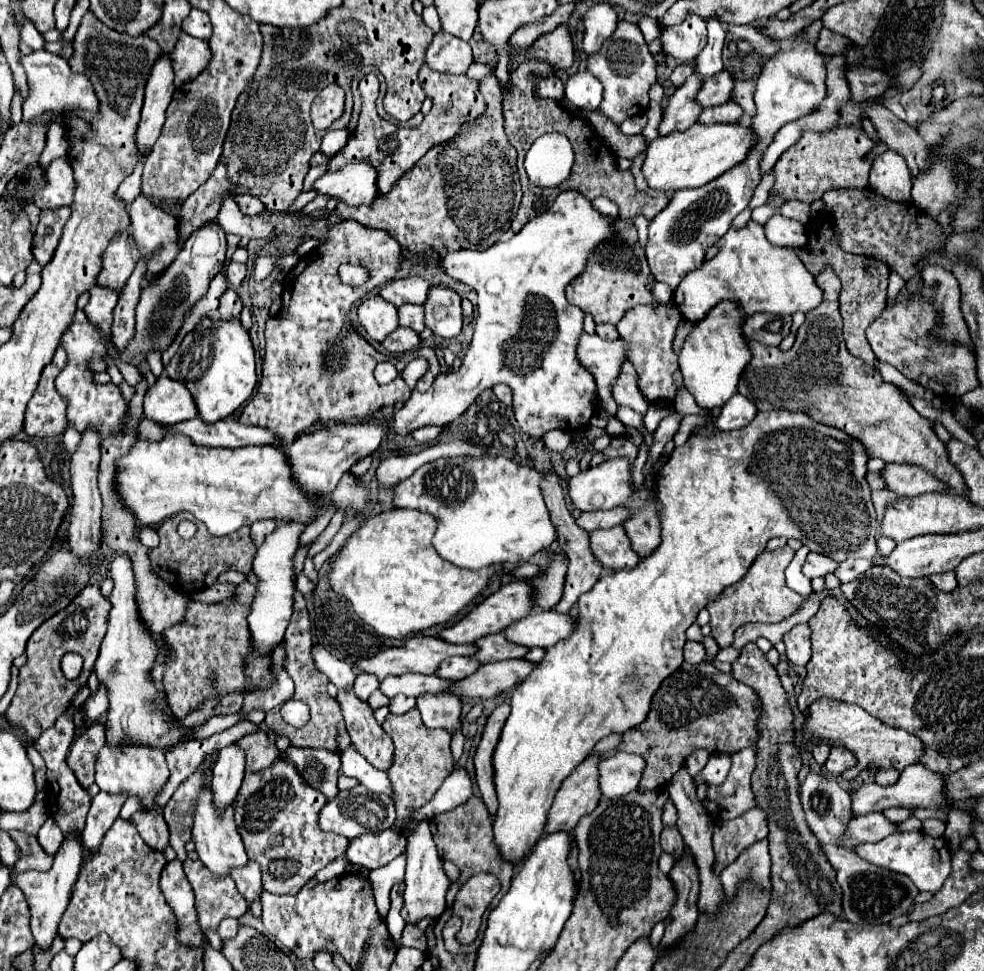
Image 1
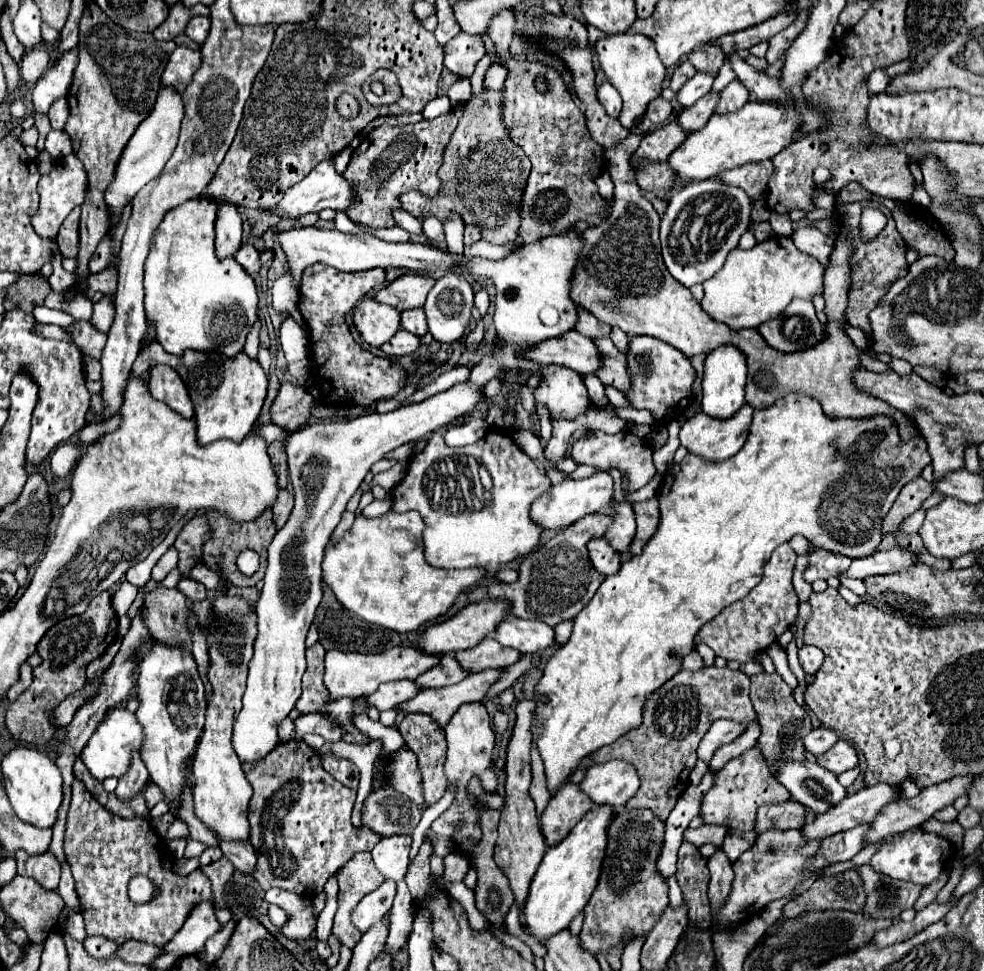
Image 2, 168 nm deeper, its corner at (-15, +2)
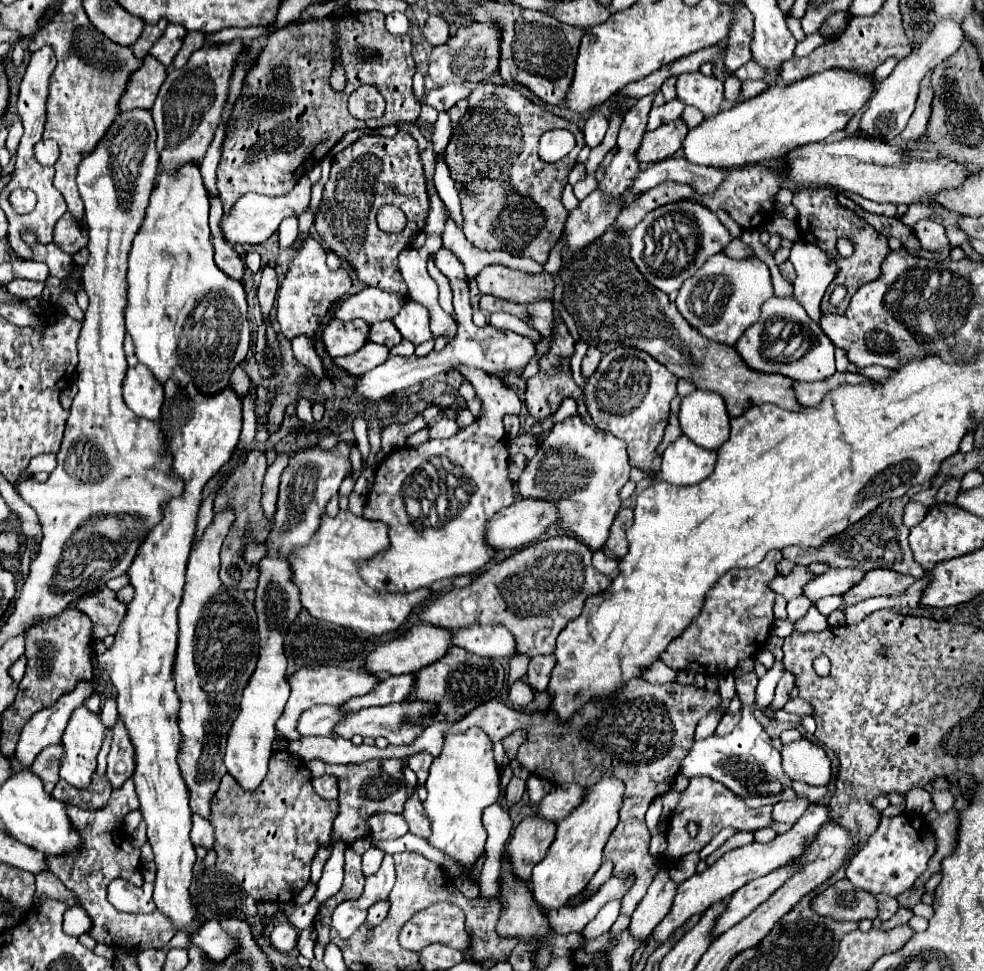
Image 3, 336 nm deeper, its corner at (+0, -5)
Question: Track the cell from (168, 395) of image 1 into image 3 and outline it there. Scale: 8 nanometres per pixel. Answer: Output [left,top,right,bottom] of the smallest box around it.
[124,364,164,420]

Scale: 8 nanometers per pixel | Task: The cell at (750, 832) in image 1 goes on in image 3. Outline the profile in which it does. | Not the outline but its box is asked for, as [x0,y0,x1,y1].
[774,796,808,824]

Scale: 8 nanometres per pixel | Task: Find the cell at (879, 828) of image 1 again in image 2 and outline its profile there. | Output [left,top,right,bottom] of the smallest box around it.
[811,825,869,871]

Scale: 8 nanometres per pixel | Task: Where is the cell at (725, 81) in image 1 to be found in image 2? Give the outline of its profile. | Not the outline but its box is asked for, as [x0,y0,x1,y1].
[679,93,719,133]

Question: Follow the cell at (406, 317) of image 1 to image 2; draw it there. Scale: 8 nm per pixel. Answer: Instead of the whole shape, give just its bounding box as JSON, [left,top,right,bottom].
[401,309,427,335]

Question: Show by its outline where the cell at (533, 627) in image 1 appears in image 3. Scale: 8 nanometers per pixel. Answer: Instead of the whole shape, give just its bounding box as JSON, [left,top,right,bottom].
[452,626,516,658]

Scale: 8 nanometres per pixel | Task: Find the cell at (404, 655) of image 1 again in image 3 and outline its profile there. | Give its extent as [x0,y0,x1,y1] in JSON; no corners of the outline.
[278,666,380,742]

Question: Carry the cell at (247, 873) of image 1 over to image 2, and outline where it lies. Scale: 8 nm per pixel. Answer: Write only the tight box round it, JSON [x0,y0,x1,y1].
[219,841,257,875]

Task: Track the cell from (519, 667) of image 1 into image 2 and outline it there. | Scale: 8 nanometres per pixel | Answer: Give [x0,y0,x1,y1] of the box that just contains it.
[397,669,499,731]

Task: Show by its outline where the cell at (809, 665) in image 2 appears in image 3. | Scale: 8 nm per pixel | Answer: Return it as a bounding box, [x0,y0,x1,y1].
[772,672,796,708]

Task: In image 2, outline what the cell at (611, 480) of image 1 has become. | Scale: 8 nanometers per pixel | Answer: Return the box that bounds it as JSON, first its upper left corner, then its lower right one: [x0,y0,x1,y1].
[531,473,613,529]

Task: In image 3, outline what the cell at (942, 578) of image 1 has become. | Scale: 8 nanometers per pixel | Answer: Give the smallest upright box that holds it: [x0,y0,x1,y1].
[782,496,926,580]

